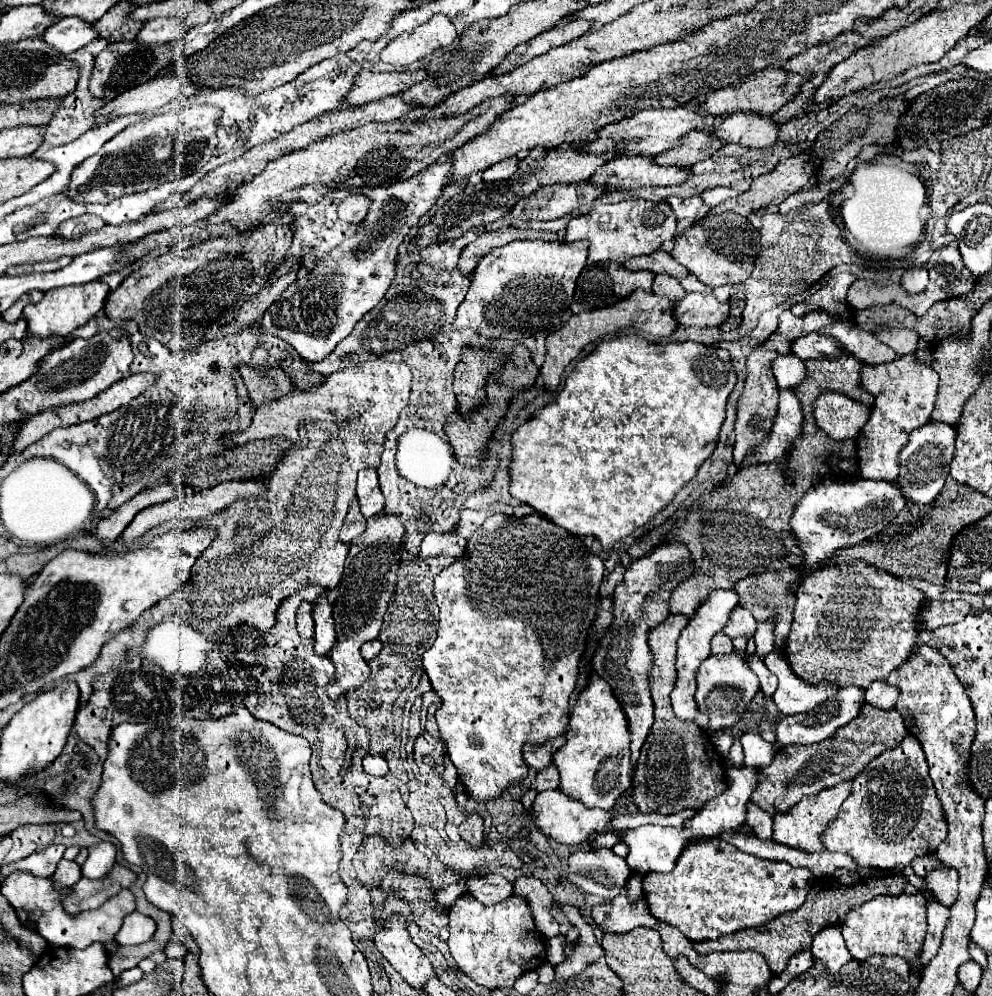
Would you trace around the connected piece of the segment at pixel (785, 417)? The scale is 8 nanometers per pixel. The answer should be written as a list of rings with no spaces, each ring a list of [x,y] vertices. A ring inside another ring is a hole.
[[[779,390],[779,404],[777,404],[777,418],[773,422],[773,428],[763,440],[761,446],[757,446],[747,458],[745,464],[759,464],[759,462],[779,462],[785,460],[785,452],[793,446],[793,440],[801,434],[801,424],[803,424],[803,414],[801,414],[801,404],[797,402],[797,396],[789,390]]]

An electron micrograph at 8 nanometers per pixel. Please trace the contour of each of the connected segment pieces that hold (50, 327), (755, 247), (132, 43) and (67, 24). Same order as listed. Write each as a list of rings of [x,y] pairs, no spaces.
[[[93,280],[81,286],[63,286],[63,288],[53,288],[45,292],[43,300],[37,304],[27,304],[23,310],[23,316],[29,322],[29,334],[37,334],[41,338],[47,338],[51,334],[61,334],[61,336],[71,336],[73,330],[79,326],[87,324],[103,306],[105,298],[109,294],[109,286],[101,280]]]
[[[723,212],[709,214],[689,228],[679,228],[675,234],[675,246],[669,254],[691,274],[695,274],[703,284],[717,288],[725,284],[745,282],[753,272],[753,264],[759,252],[759,230],[747,218],[733,212]]]
[[[121,40],[121,42],[113,42],[109,44],[95,60],[95,70],[93,70],[93,78],[89,84],[89,90],[93,92],[93,96],[101,98],[101,100],[113,100],[117,98],[121,92],[139,86],[143,82],[153,80],[159,72],[167,70],[169,66],[187,60],[189,54],[183,54],[183,48],[179,52],[175,52],[171,48],[171,44],[159,44],[153,48],[145,48],[139,46],[137,40]]]
[[[61,18],[57,24],[45,30],[43,40],[61,54],[71,54],[99,38],[97,28],[81,18]]]

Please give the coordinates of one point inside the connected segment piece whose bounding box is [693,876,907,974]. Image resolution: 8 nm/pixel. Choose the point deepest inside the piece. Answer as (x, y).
(827, 904)

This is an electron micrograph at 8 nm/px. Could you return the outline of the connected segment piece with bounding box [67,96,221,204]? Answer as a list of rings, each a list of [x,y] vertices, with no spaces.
[[[195,96],[176,98],[173,105],[171,103],[171,110],[165,114],[141,120],[105,142],[95,156],[73,170],[71,184],[75,186],[67,188],[67,194],[79,202],[107,204],[125,194],[155,188],[205,166],[217,146],[217,122],[221,110],[202,101],[197,104],[193,98]]]

